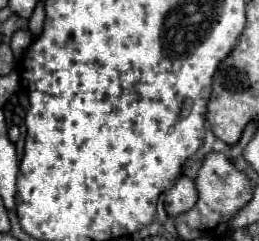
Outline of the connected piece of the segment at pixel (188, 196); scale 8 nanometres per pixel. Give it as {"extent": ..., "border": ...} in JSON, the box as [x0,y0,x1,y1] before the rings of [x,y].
{"extent":[166,176,198,216],"border":[[[182,176],[168,192],[166,192],[166,212],[168,216],[178,216],[188,212],[198,200],[196,186],[188,176]]]}

